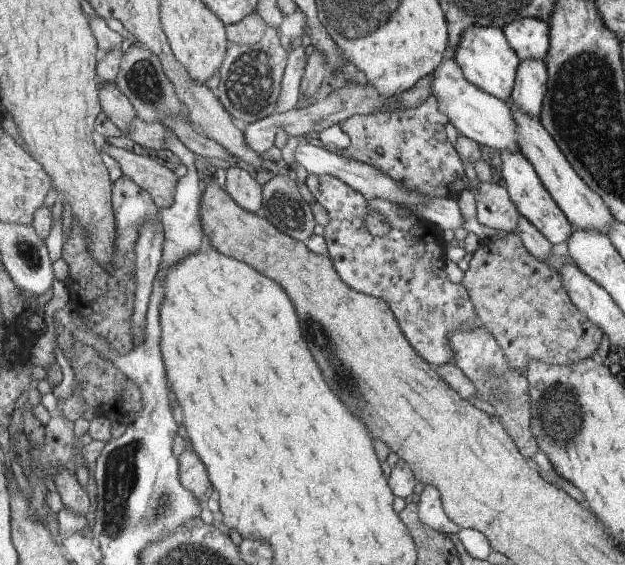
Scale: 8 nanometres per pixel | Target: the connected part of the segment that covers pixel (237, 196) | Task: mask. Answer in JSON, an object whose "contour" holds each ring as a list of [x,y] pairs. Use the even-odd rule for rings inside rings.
{"contour":[[[237,166],[225,169],[223,186],[240,207],[249,212],[259,212],[262,205],[263,187],[248,171]]]}

